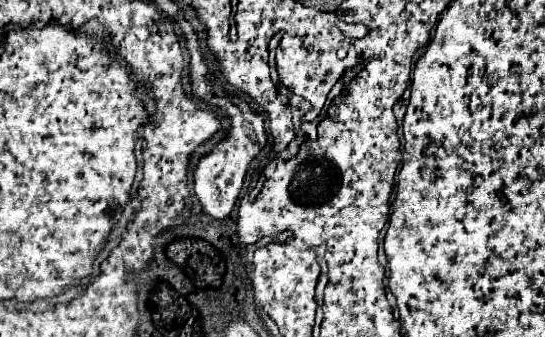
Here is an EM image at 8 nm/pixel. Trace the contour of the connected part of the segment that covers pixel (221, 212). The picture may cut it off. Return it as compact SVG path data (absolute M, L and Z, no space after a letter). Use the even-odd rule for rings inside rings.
M189 45L189 77L191 77L191 85L193 85L193 93L205 101L207 105L213 105L215 109L227 113L229 121L231 121L231 127L225 135L225 139L221 139L217 143L217 147L203 155L195 167L195 173L193 173L193 189L195 189L195 195L197 199L201 201L203 209L215 217L215 219L225 219L235 201L237 201L237 195L241 191L241 185L243 185L243 179L245 179L245 173L247 173L247 167L251 163L251 159L261 151L261 147L265 145L265 129L263 129L263 119L253 113L249 109L249 105L245 103L235 103L231 95L225 95L225 97L215 97L211 93L205 93L203 89L203 75L205 75L205 63L203 63L203 57L197 49L197 45Z

